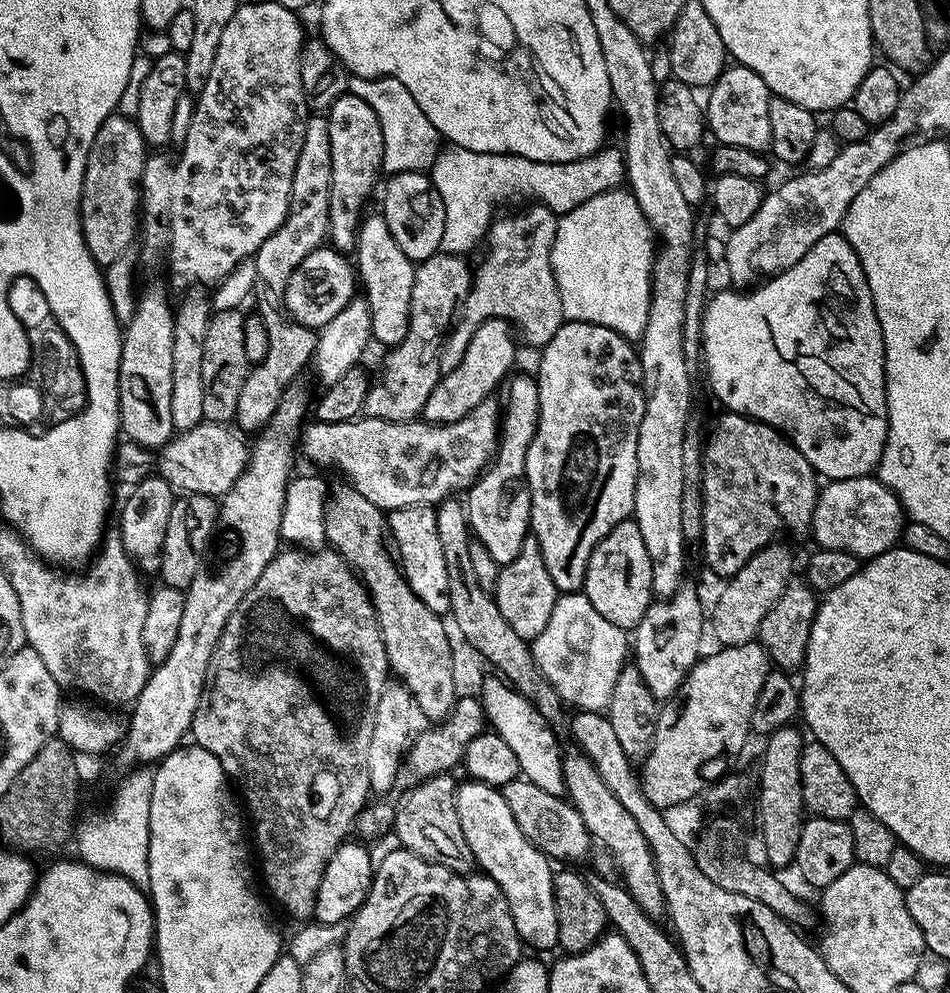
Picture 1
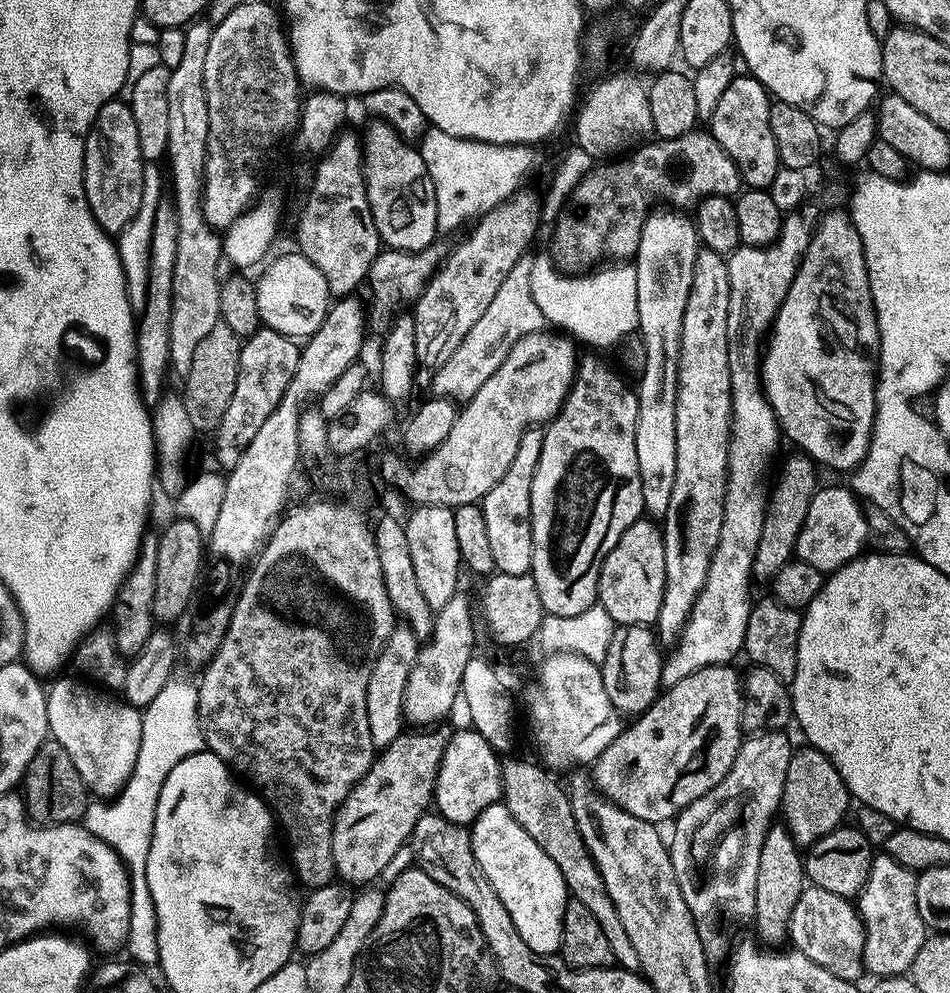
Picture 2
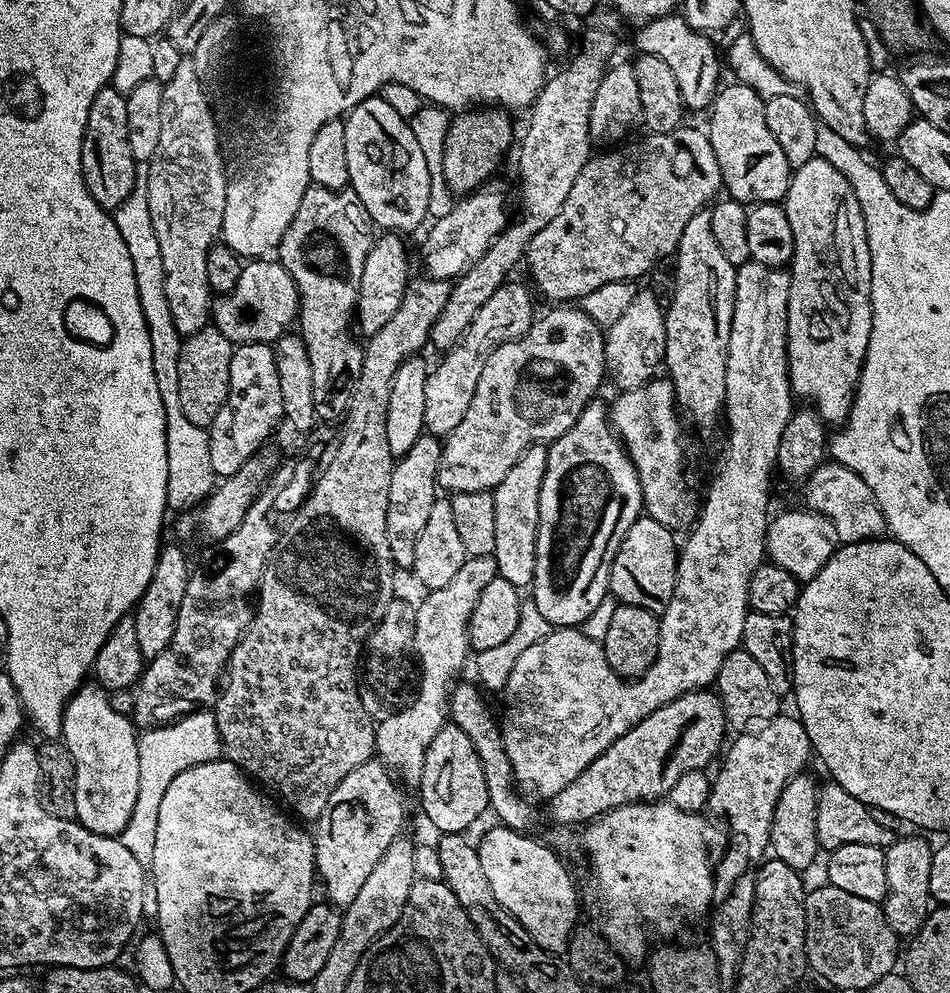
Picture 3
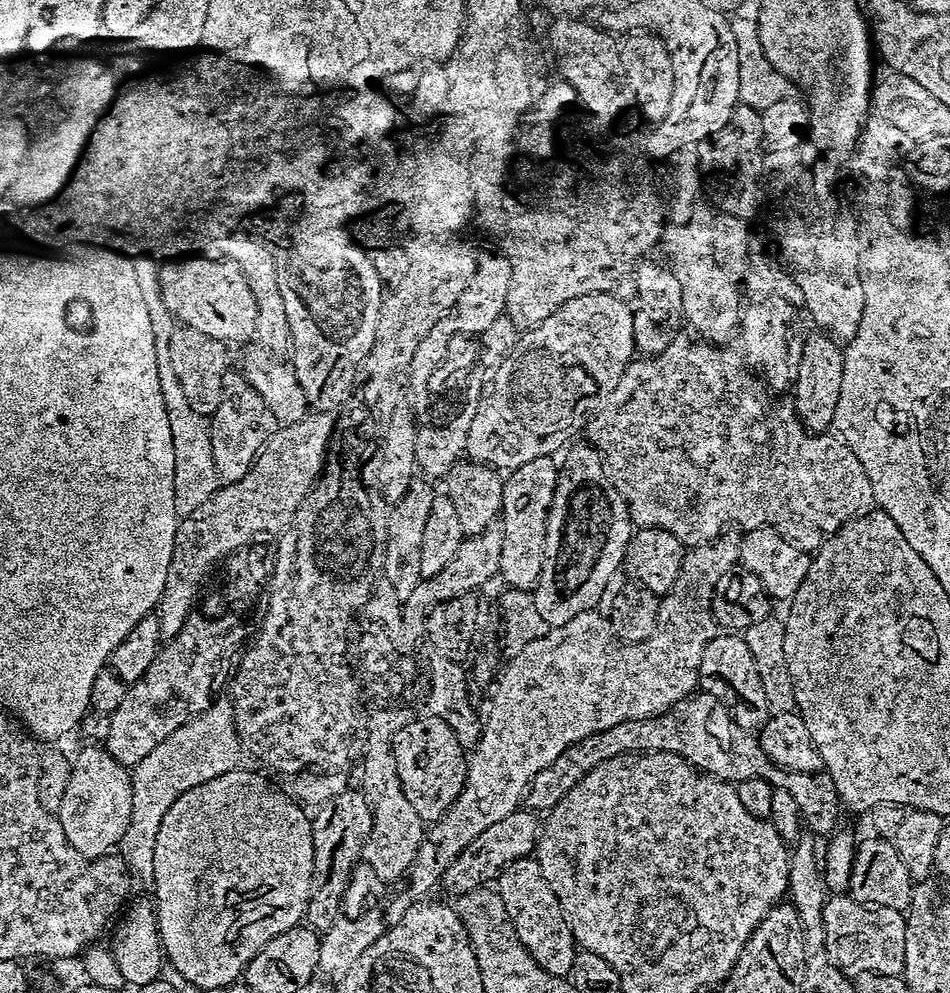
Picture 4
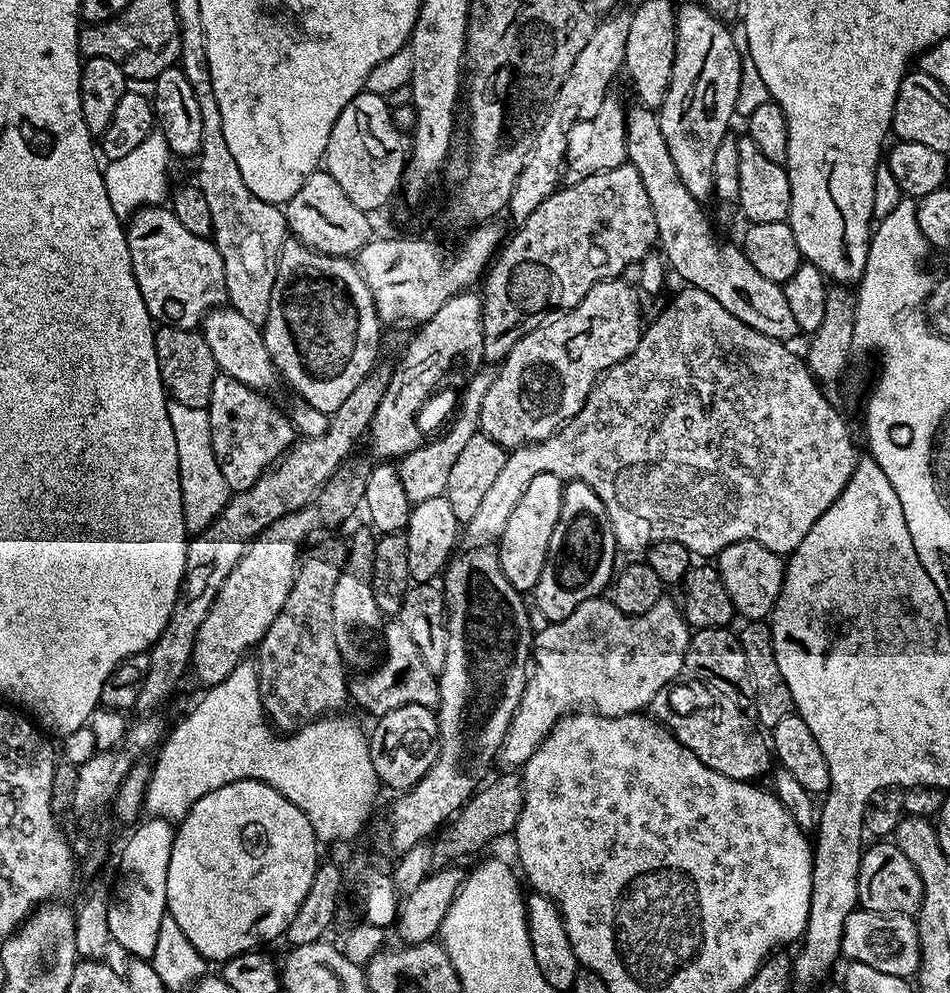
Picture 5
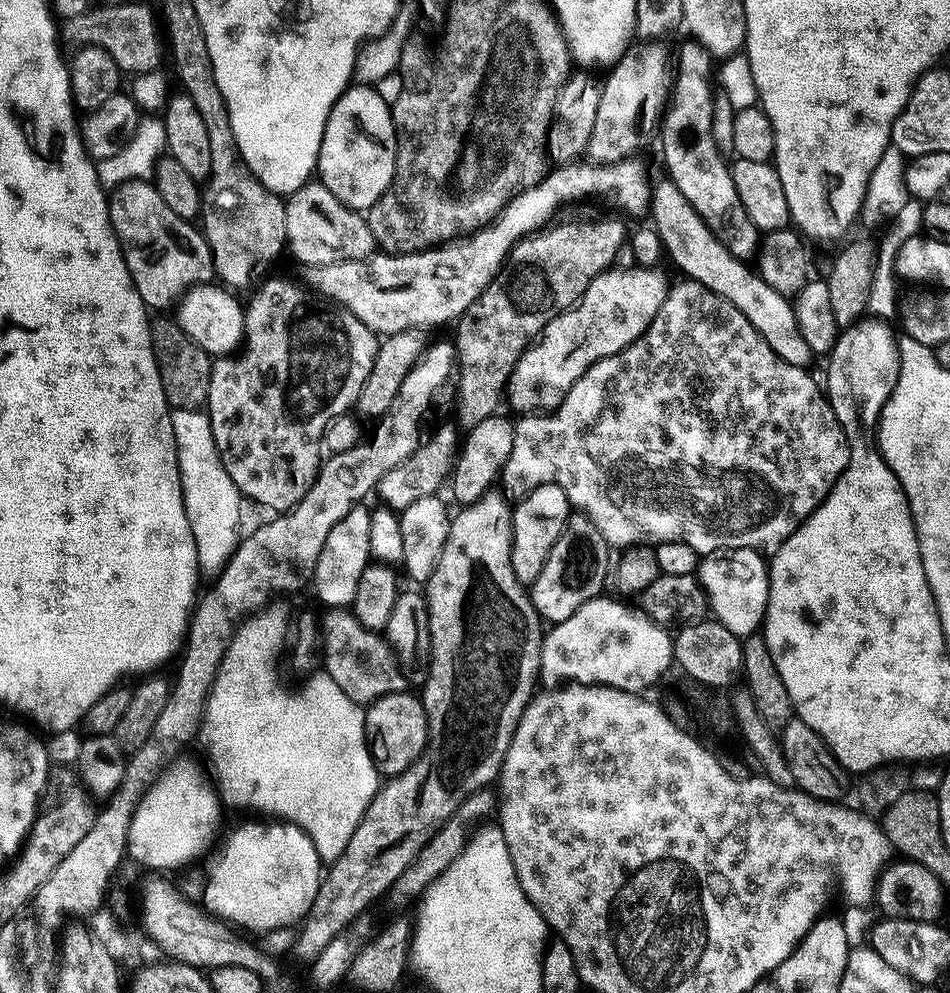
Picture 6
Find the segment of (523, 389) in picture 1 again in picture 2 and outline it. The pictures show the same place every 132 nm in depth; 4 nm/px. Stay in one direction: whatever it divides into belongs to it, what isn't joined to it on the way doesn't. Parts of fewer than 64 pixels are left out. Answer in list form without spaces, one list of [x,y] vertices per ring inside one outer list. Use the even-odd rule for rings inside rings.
[[[529,426],[524,429],[522,442],[518,442],[518,454],[510,462],[510,470],[483,498],[482,507],[486,518],[486,534],[490,537],[490,554],[496,563],[496,572],[529,575],[532,571],[532,511],[530,490],[534,482],[534,470],[542,454],[544,428]]]

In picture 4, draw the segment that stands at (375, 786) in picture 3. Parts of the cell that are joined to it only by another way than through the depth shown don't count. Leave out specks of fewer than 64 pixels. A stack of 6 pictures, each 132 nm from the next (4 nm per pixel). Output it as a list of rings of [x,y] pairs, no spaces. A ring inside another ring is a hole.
[[[337,791],[330,800],[319,805],[316,816],[311,817],[314,842],[314,870],[312,893],[305,912],[307,925],[319,932],[328,931],[342,914],[343,896],[350,886],[355,866],[361,862],[364,847],[372,836],[373,805],[363,791]]]

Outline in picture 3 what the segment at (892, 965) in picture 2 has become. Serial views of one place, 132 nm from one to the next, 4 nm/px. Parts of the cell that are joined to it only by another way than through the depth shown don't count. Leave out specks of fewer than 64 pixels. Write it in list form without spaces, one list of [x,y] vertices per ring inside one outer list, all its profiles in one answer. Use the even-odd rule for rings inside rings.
[[[901,835],[891,846],[884,849],[888,893],[883,898],[882,907],[888,924],[900,938],[915,936],[924,925],[924,919],[928,917],[930,911],[928,891],[930,890],[930,866],[934,848],[920,837],[923,835],[912,835],[916,836]]]

